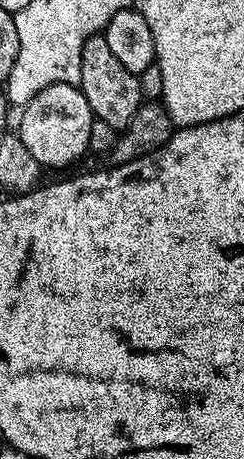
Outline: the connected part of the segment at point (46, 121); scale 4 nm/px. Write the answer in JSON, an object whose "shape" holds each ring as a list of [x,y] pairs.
{"shape":[[[64,83],[48,86],[32,98],[21,113],[22,118],[16,126],[18,137],[47,170],[62,169],[87,156],[92,123],[96,118],[79,86]]]}

